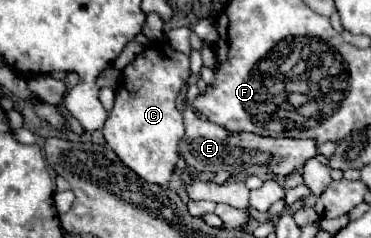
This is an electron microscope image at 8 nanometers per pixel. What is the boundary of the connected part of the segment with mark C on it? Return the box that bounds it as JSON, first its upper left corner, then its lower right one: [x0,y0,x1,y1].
[104,44,188,186]

